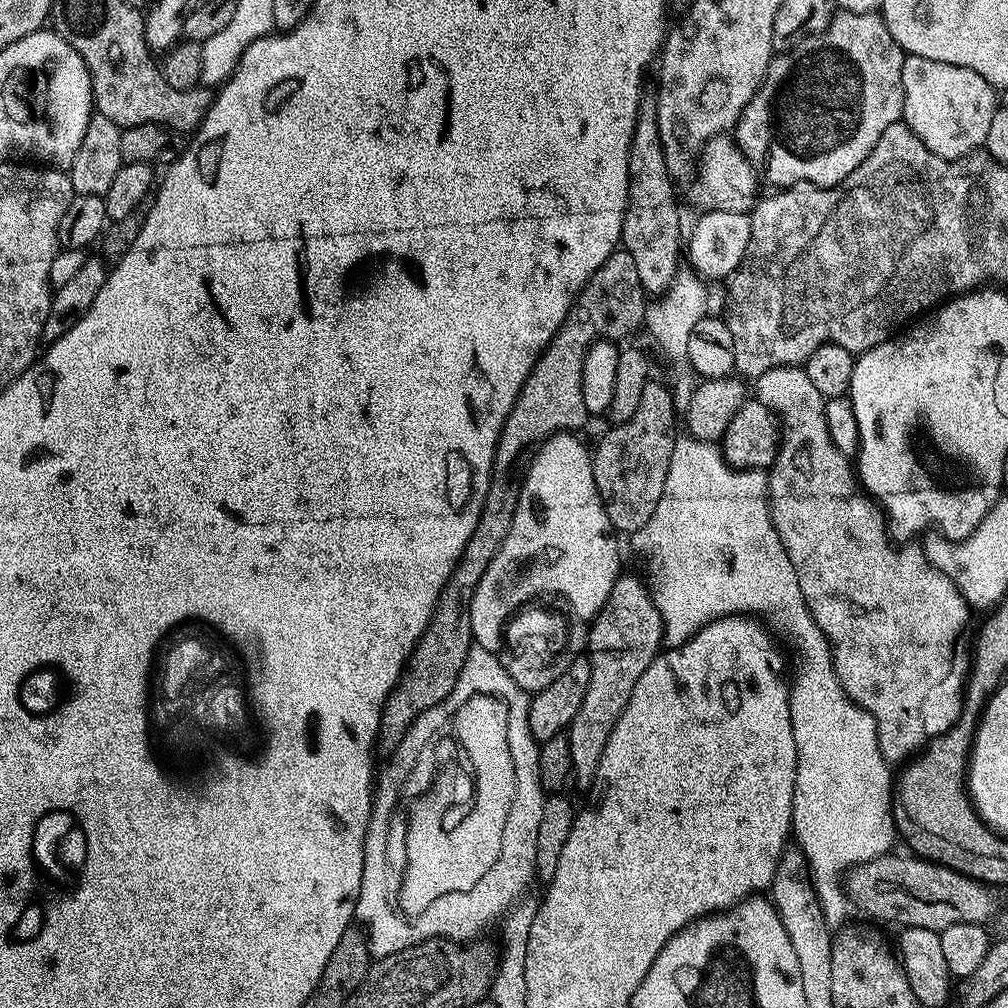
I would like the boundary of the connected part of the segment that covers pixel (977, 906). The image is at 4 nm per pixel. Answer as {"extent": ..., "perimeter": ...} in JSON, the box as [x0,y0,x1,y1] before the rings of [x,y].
{"extent":[844,854,997,932],"perimeter":[[[911,854],[896,855],[879,856],[847,873],[844,891],[855,911],[857,908],[876,920],[900,924],[901,929],[921,928],[935,932],[958,922],[987,925],[997,915],[996,896],[992,893],[995,891],[989,885]]]}

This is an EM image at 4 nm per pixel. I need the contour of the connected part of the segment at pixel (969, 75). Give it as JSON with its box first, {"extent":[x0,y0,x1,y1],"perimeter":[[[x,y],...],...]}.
{"extent":[902,55,998,160],"perimeter":[[[905,55],[902,66],[902,90],[904,91],[903,123],[938,158],[957,160],[969,156],[971,152],[984,148],[986,133],[990,131],[990,122],[998,107],[997,89],[993,88],[982,74],[966,70],[966,66],[950,66],[950,62],[934,62],[930,58]]]}

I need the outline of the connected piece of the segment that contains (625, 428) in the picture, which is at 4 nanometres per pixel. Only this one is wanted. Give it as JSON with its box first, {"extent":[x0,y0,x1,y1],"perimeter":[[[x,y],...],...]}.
{"extent":[592,379,678,534],"perimeter":[[[649,379],[642,389],[638,410],[626,422],[612,424],[609,432],[597,442],[592,452],[594,482],[604,500],[604,509],[617,533],[635,534],[650,522],[664,493],[666,474],[670,470],[670,454],[678,439],[678,409],[667,383]]]}

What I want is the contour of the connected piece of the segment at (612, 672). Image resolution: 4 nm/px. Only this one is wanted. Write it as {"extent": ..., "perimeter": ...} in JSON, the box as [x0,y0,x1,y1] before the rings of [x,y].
{"extent":[566,574,664,790],"perimeter":[[[628,574],[619,576],[614,590],[610,590],[602,610],[588,628],[586,658],[590,662],[590,686],[586,686],[586,698],[582,698],[578,714],[574,714],[566,729],[570,742],[571,779],[584,790],[592,787],[592,779],[598,774],[598,762],[602,762],[602,750],[606,750],[610,730],[618,726],[618,718],[622,718],[630,694],[634,694],[634,682],[642,678],[642,670],[654,662],[664,644],[662,618],[652,600],[651,587],[641,577],[640,580]]]}

